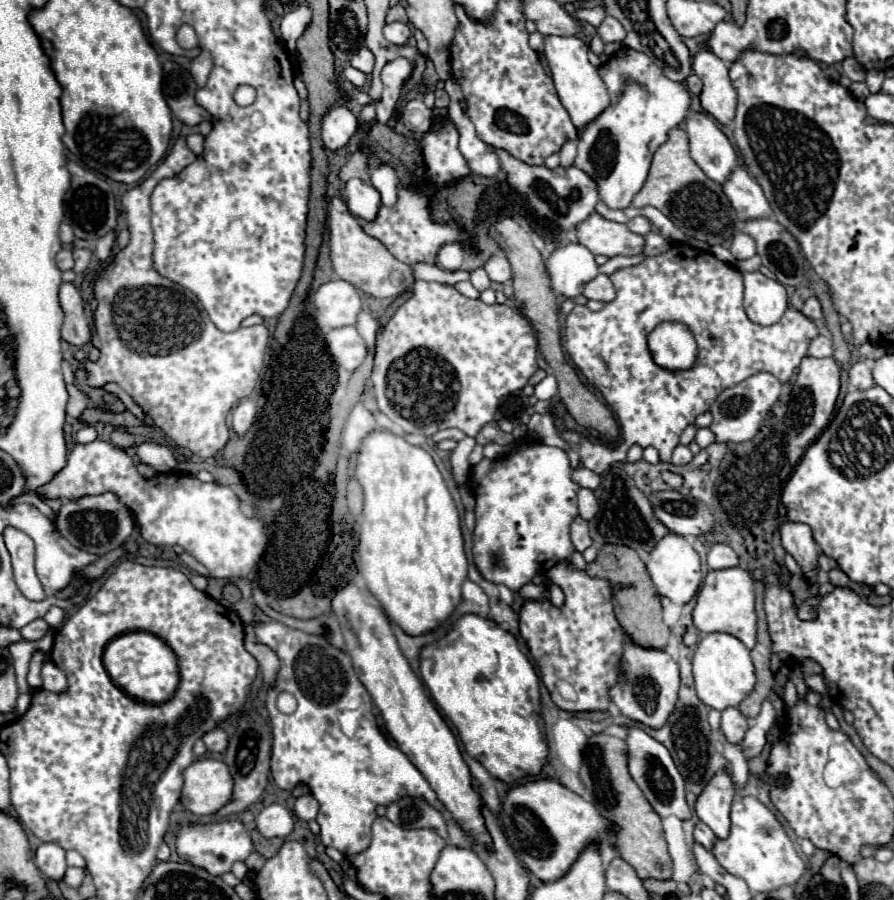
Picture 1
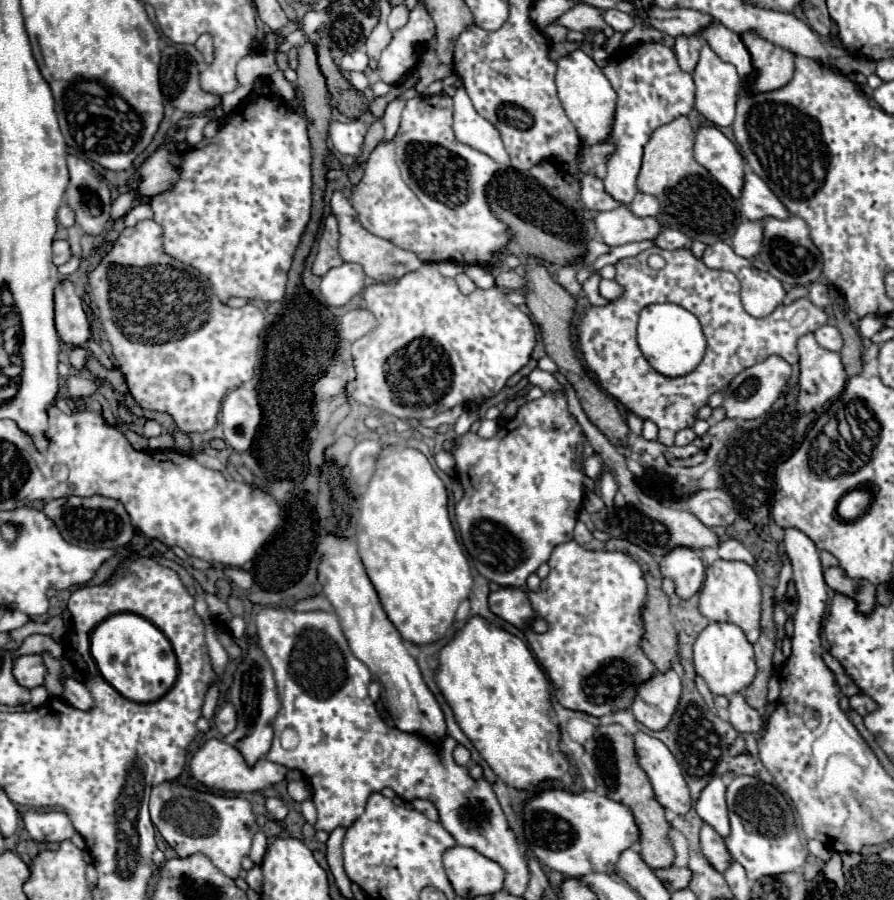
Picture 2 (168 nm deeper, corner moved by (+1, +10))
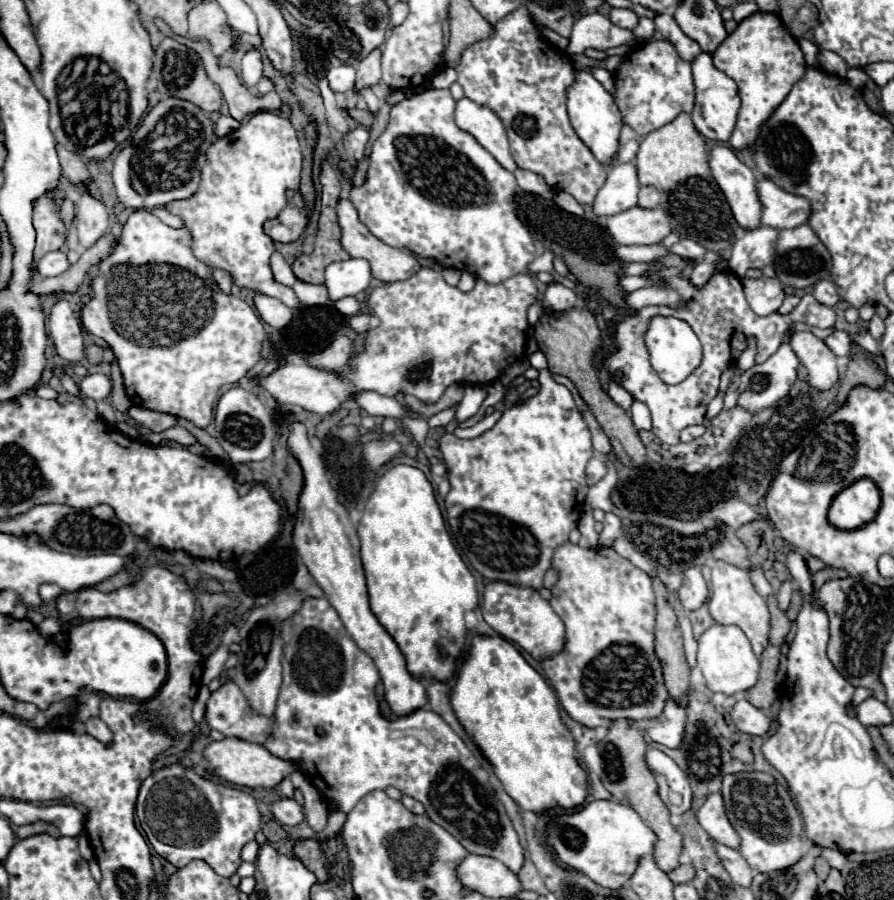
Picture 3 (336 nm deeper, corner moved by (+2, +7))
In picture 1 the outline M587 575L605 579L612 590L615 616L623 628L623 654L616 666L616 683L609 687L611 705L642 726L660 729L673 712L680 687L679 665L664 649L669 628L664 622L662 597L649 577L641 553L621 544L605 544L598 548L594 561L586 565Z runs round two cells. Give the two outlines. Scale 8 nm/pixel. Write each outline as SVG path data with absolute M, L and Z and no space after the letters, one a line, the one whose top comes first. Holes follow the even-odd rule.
M605 544L598 548L594 561L586 565L587 575L605 579L612 590L612 604L615 616L623 628L623 632L641 647L665 649L668 644L669 628L664 622L662 613L662 597L649 577L641 553L621 544Z
M624 634L623 654L616 666L616 683L609 687L611 705L629 719L643 723L642 726L660 729L673 712L680 687L679 665L663 649L641 647Z

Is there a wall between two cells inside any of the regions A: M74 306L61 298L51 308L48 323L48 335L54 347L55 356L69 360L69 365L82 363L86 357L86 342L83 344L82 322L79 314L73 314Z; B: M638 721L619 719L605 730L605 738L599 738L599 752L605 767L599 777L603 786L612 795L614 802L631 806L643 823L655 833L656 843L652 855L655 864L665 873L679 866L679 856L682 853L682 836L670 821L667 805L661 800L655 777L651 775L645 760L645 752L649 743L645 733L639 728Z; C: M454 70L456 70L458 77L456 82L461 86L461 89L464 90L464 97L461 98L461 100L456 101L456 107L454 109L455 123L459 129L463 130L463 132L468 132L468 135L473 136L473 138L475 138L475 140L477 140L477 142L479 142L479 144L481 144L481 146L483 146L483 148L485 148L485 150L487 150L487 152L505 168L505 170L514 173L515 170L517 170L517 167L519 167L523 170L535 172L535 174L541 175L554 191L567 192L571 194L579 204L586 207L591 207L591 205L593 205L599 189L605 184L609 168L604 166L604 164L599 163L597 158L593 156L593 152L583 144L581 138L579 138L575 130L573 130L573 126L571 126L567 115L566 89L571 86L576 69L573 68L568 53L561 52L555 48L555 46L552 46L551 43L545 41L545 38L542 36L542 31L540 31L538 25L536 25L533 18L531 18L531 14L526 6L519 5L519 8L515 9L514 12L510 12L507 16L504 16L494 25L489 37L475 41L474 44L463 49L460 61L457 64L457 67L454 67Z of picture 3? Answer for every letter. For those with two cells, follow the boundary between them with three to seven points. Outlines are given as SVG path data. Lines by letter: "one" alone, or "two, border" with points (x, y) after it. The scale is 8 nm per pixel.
A: one
B: one
C: two, border (464, 97), (488, 107), (502, 123), (510, 156), (518, 166)

